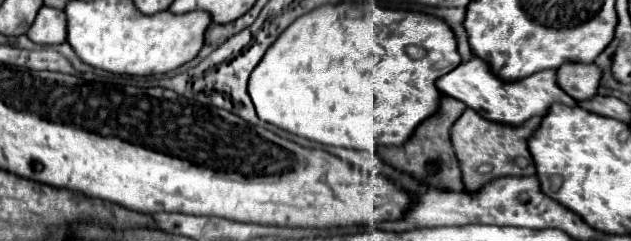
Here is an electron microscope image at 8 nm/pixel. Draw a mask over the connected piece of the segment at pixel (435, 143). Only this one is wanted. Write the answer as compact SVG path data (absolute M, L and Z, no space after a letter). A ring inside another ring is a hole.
M443 95L439 111L433 117L425 119L415 129L415 133L411 135L411 139L407 143L403 143L401 147L393 147L393 149L379 147L377 155L381 157L383 163L387 163L387 165L391 165L399 171L409 173L411 177L415 177L417 181L421 181L429 187L463 193L465 187L463 187L463 181L461 181L459 163L457 163L457 157L453 155L453 147L451 147L451 141L449 141L449 129L461 117L463 111L465 111L465 103L461 103L457 99L449 99L447 95Z

